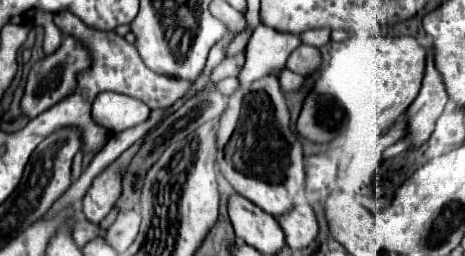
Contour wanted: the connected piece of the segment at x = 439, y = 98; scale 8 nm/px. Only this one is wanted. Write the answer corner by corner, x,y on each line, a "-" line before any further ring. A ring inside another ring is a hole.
428,51
426,59
426,75
422,81
422,89
416,101
408,107
408,135
412,137
412,145
422,145
434,131
436,119
442,115
444,105
448,101
446,87
442,85
442,75
434,65
434,53

